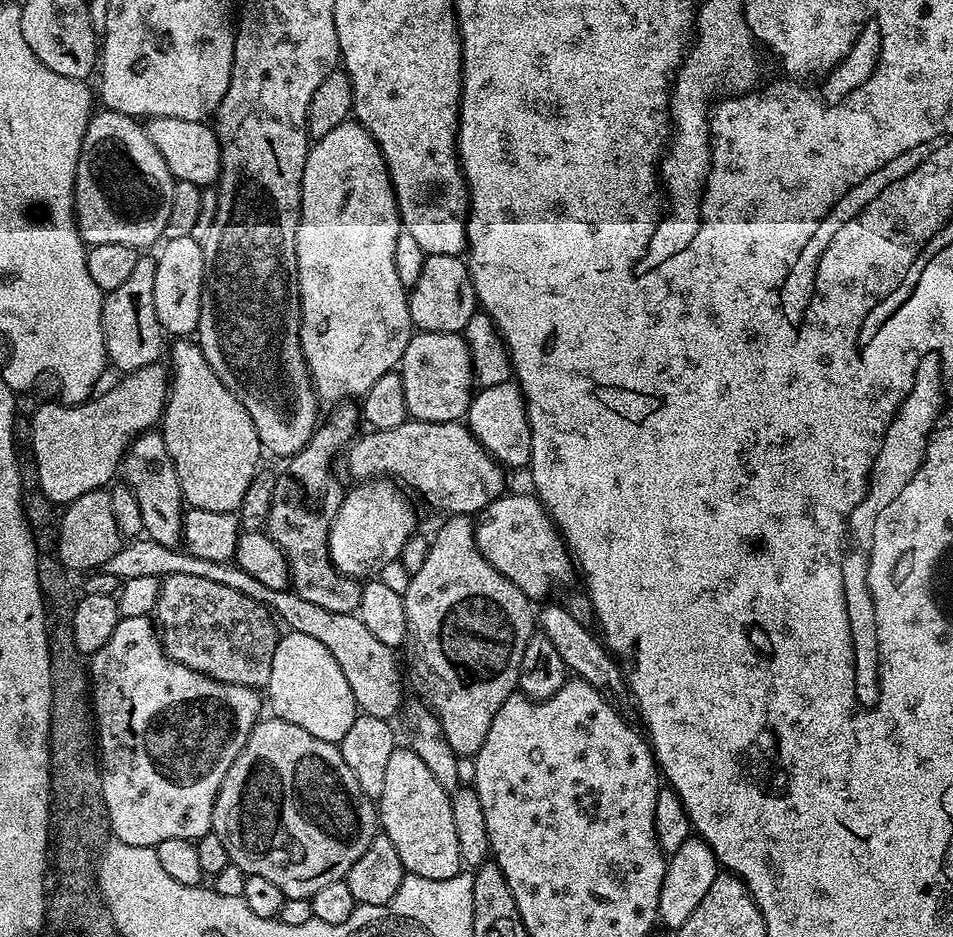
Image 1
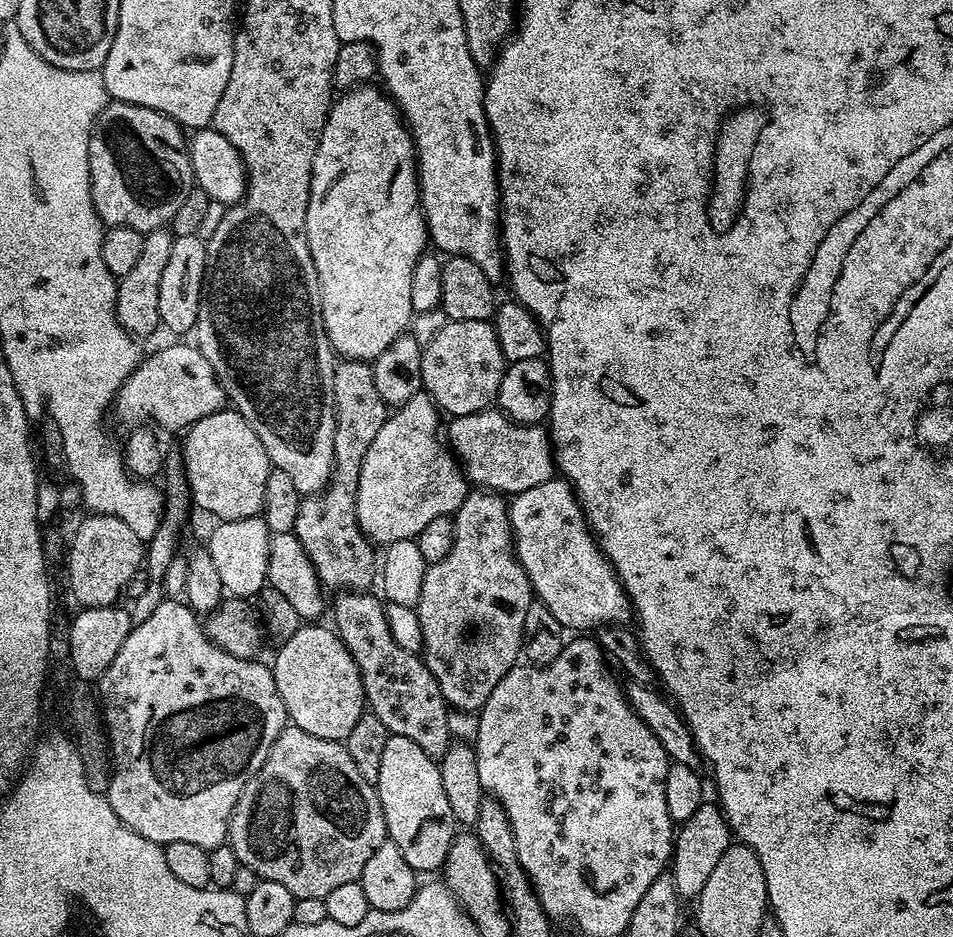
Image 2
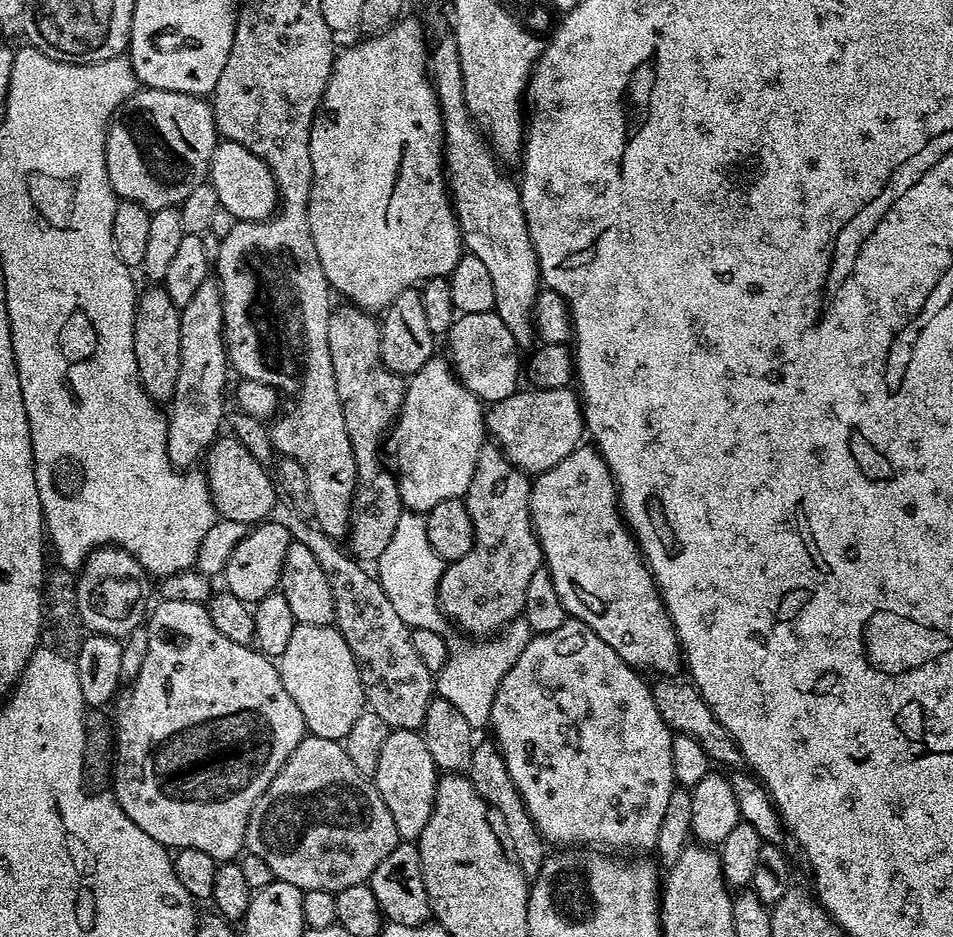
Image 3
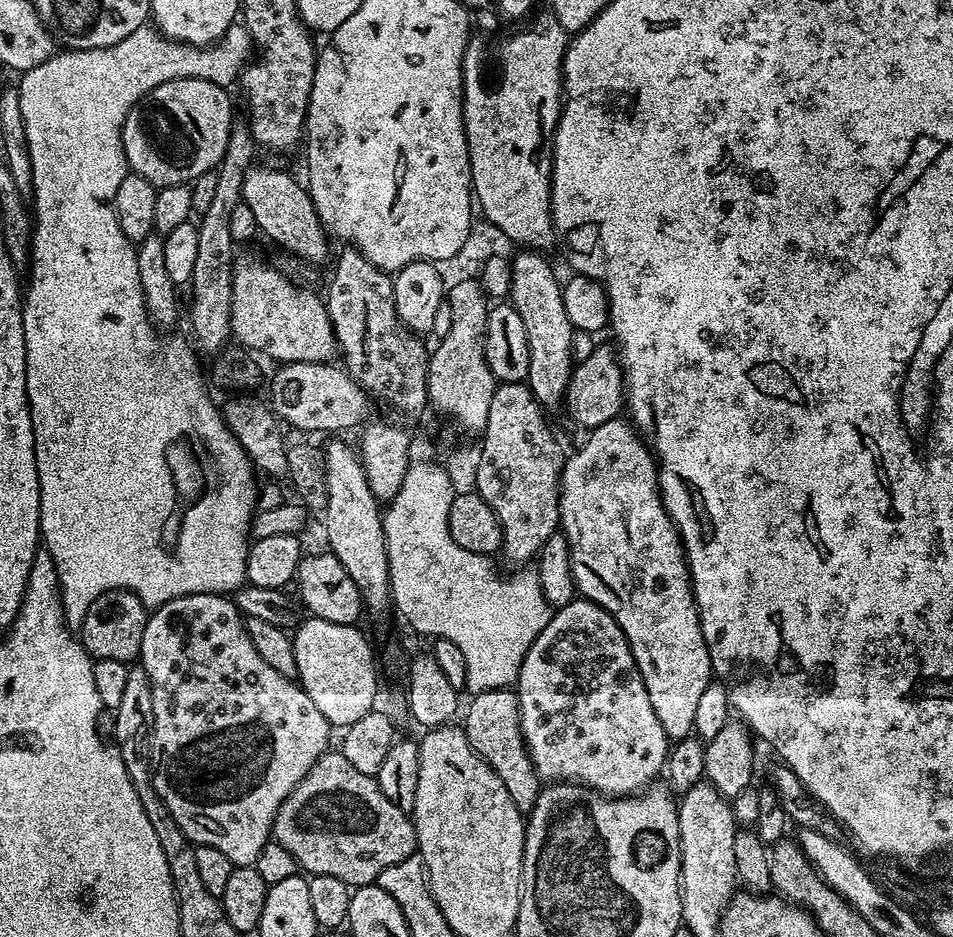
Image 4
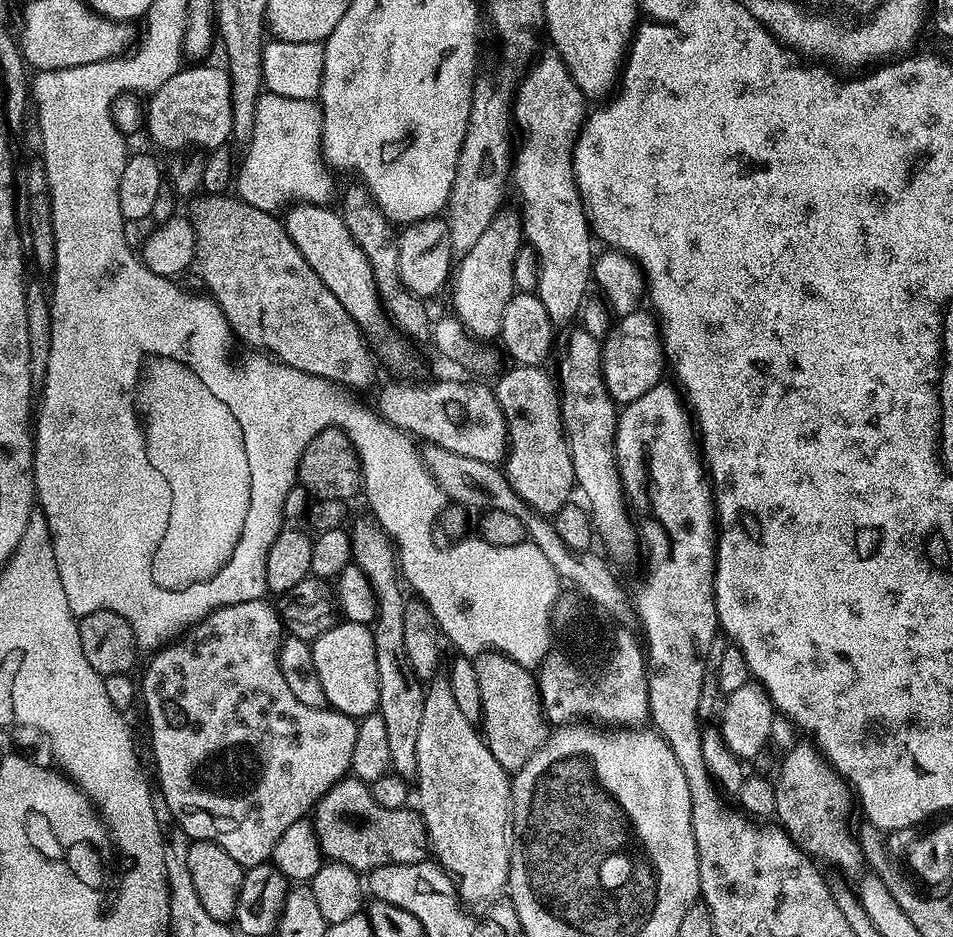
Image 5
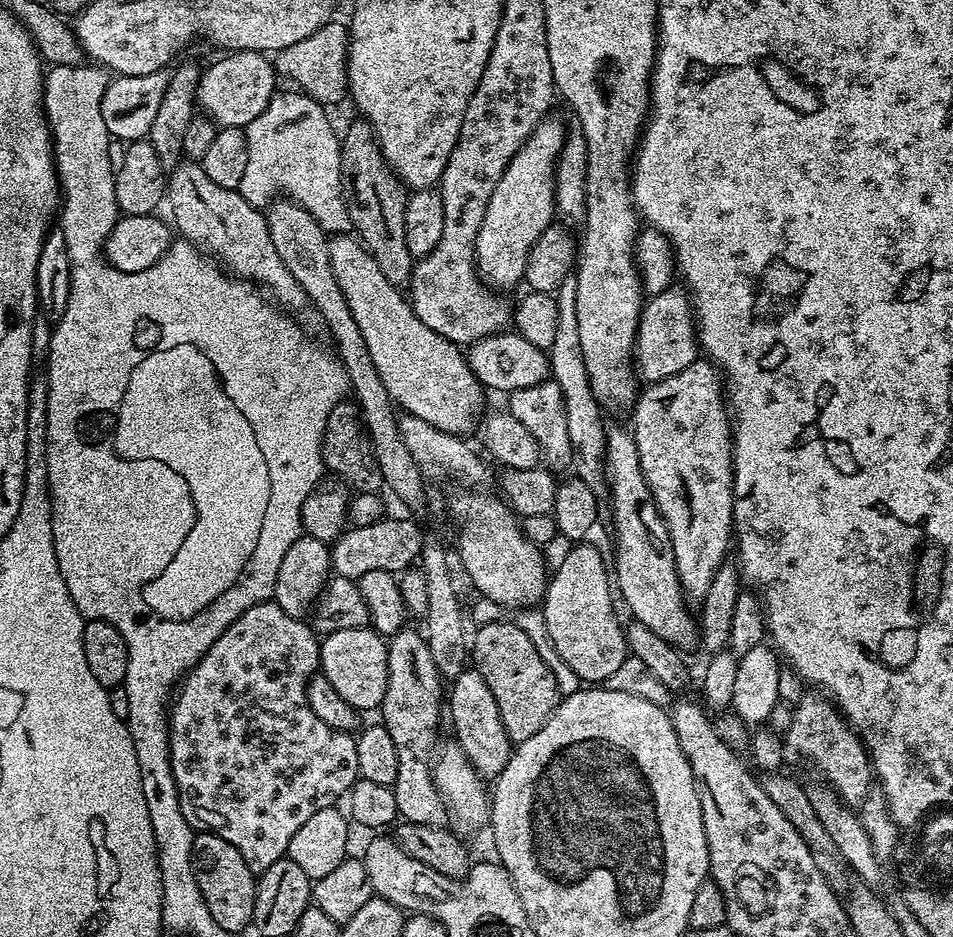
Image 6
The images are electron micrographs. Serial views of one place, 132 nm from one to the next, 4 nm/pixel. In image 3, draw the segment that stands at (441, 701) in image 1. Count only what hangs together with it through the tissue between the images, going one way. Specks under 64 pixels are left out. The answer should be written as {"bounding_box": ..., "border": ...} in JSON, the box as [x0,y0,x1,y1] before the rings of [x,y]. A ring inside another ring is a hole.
{"bounding_box":[440,443,542,638],"border":[[[485,443],[478,454],[474,478],[462,499],[472,519],[475,540],[464,558],[449,563],[440,579],[440,611],[461,633],[472,638],[491,638],[507,629],[523,613],[526,589],[534,570],[542,566],[540,543],[532,528],[530,494],[532,480],[529,473],[516,468],[505,458],[495,443]]]}

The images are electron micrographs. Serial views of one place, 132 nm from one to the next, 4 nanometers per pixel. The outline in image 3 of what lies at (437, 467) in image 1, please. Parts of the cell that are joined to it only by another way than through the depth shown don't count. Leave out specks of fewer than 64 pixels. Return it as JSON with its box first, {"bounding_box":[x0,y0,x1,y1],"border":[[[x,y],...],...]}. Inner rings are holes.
{"bounding_box":[486,387,585,474],"border":[[[529,387],[491,405],[486,412],[486,432],[512,465],[529,474],[539,474],[558,466],[585,435],[582,401],[571,387],[544,389]]]}

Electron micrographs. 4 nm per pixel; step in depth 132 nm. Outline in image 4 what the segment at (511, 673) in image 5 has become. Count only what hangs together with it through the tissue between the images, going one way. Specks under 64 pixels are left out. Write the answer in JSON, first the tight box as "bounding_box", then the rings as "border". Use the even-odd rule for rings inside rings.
{"bounding_box":[462,688,542,814],"border":[[[496,688],[492,692],[473,695],[471,699],[468,713],[464,712],[462,716],[462,727],[470,746],[474,746],[476,753],[492,767],[494,774],[502,778],[510,798],[514,798],[514,806],[525,814],[532,812],[534,802],[538,802],[542,781],[524,741],[515,691]]]}

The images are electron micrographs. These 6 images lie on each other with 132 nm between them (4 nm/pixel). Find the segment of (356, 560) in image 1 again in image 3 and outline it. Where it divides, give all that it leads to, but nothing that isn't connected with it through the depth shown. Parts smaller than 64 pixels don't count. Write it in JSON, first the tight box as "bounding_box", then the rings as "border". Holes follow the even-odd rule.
{"bounding_box":[386,354,486,514],"border":[[[433,354],[422,370],[407,377],[400,414],[386,440],[390,452],[392,448],[391,463],[405,509],[421,514],[427,514],[438,502],[463,497],[470,486],[470,478],[474,478],[478,454],[486,443],[485,405],[470,390],[466,390],[451,363],[441,356]]]}

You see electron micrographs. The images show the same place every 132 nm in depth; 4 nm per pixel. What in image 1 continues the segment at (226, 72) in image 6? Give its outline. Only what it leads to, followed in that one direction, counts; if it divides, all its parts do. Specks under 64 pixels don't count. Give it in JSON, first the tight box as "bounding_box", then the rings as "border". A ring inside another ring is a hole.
{"bounding_box":[72,111,176,250],"border":[[[97,111],[86,126],[78,154],[72,199],[76,209],[76,225],[85,245],[107,246],[110,242],[118,242],[122,246],[148,250],[156,239],[159,241],[164,235],[176,181],[176,177],[170,174],[170,166],[166,166],[166,160],[158,154],[154,142],[150,142],[147,127],[137,117],[121,112]]]}

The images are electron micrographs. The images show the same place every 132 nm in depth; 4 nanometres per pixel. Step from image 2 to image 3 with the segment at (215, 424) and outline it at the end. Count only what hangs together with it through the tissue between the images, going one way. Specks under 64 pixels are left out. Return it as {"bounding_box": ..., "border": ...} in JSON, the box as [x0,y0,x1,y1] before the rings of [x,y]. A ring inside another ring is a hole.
{"bounding_box":[206,434,278,526],"border":[[[224,434],[206,453],[206,475],[209,492],[217,513],[223,518],[249,526],[265,521],[277,505],[278,492],[270,477],[264,470],[265,465],[251,456],[242,442],[231,434]]]}

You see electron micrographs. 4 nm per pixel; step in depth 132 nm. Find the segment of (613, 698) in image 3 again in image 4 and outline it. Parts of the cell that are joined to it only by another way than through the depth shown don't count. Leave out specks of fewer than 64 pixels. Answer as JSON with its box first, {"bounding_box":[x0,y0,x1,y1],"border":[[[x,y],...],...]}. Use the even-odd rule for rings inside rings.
{"bounding_box":[514,598,670,798],"border":[[[583,598],[570,601],[566,606],[555,609],[552,621],[534,638],[530,650],[526,650],[520,673],[514,685],[514,691],[520,707],[520,725],[524,741],[528,747],[530,758],[534,762],[536,772],[544,782],[571,782],[591,788],[602,796],[619,798],[621,796],[635,796],[653,783],[656,775],[665,771],[669,760],[670,741],[666,730],[662,730],[662,722],[658,722],[658,714],[654,714],[654,706],[650,706],[650,694],[646,694],[646,686],[642,682],[642,674],[634,662],[634,654],[628,645],[628,639],[622,634],[618,622],[606,609],[594,602]]]}

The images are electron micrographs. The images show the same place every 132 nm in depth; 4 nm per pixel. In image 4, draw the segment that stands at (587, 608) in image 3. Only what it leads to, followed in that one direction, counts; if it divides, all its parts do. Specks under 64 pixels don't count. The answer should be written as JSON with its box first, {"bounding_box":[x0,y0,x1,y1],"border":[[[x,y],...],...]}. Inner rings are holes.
{"bounding_box":[560,418,714,742],"border":[[[617,418],[610,422],[602,422],[602,426],[591,429],[587,433],[584,445],[576,453],[569,455],[560,471],[560,527],[568,544],[572,548],[570,566],[572,577],[576,583],[576,591],[583,599],[602,606],[615,618],[622,634],[628,639],[630,650],[634,654],[634,662],[642,674],[642,682],[646,686],[646,694],[650,694],[650,706],[654,706],[654,714],[658,714],[658,722],[662,722],[662,730],[666,730],[669,741],[679,742],[691,737],[694,732],[694,714],[698,710],[698,698],[702,698],[708,684],[713,683],[714,669],[708,647],[702,634],[700,615],[696,609],[696,599],[692,593],[692,581],[688,574],[688,558],[684,555],[684,545],[680,543],[680,532],[668,517],[664,502],[658,491],[658,461],[653,449],[646,443],[645,437],[627,419]]]}

